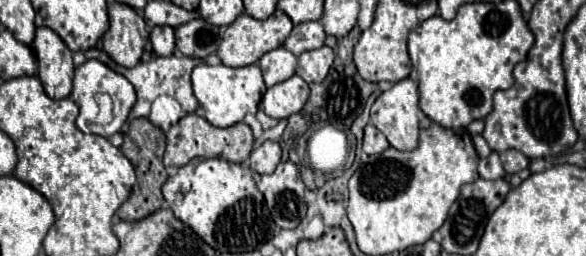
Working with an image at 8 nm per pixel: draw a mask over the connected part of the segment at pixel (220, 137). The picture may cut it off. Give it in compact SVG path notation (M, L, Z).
M187 114L167 132L167 148L165 148L163 164L179 168L179 166L185 166L193 158L215 158L215 156L241 164L249 158L253 144L255 144L253 132L245 122L239 122L229 128L215 128L205 118L197 114Z

